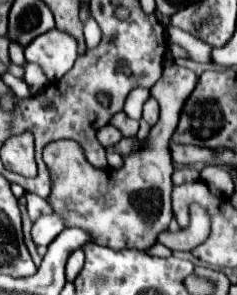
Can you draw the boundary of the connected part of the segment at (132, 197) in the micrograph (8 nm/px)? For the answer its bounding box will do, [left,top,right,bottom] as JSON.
[43,64,197,250]

